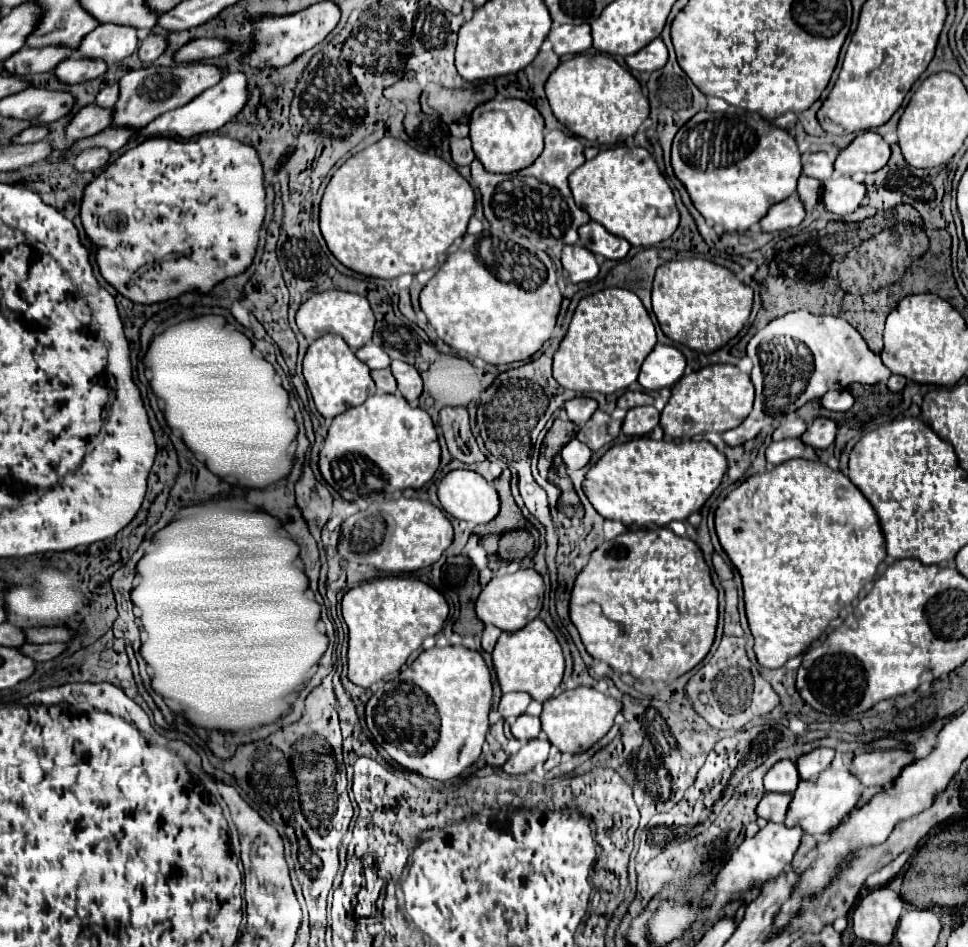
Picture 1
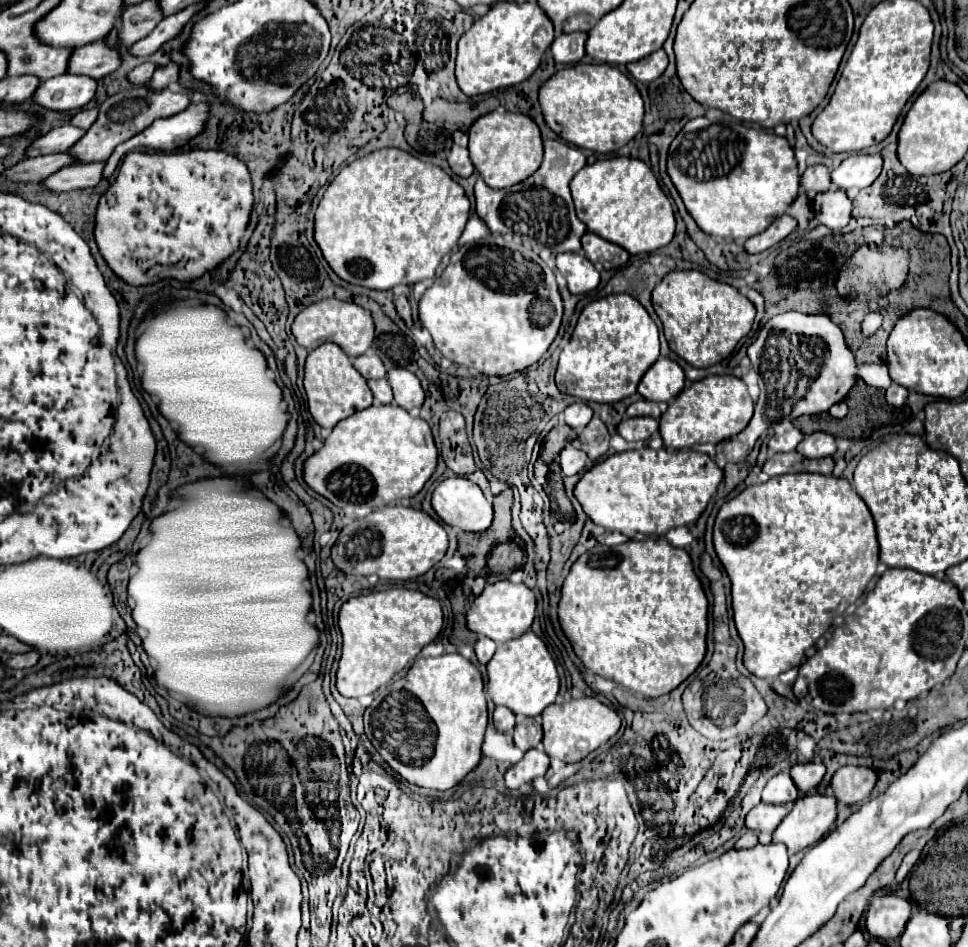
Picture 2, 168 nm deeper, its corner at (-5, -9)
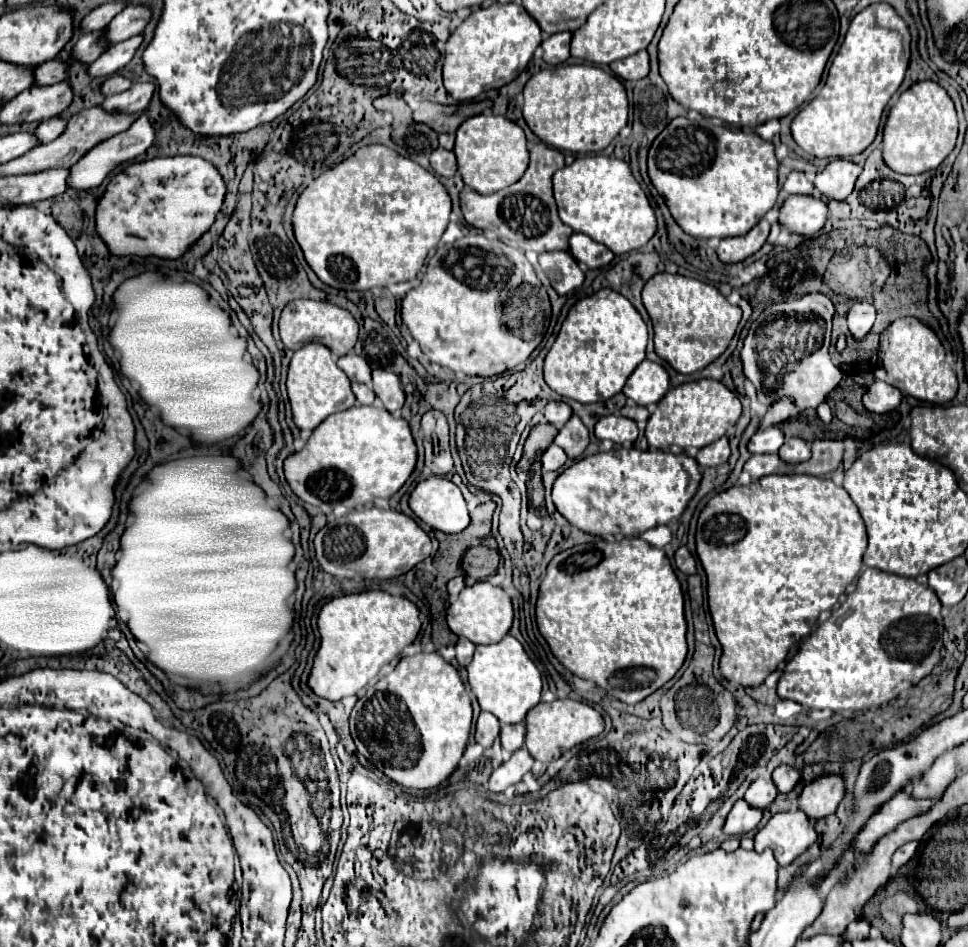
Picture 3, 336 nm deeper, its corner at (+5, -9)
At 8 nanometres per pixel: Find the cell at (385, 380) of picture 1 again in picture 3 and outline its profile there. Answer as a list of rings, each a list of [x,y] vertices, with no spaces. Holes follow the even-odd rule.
[[[352,383],[352,391],[354,391],[360,405],[372,405],[376,399],[374,391],[370,387],[366,387],[364,383]]]

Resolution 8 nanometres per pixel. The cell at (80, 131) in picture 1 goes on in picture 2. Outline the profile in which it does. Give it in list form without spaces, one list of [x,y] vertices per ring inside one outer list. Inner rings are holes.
[[[68,123],[50,129],[46,135],[40,135],[32,141],[32,145],[26,149],[26,157],[38,157],[38,155],[52,155],[62,153],[68,147],[72,147],[80,137],[84,135],[84,129],[72,127]]]

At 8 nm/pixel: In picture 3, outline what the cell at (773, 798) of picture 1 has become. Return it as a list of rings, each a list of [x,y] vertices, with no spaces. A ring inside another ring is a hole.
[[[740,799],[728,813],[724,833],[726,835],[742,835],[742,833],[756,829],[760,821],[762,821],[762,811],[756,807],[750,807],[744,799]]]

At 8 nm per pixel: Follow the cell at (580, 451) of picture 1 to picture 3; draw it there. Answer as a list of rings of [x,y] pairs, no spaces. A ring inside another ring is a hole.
[[[550,445],[550,449],[546,449],[546,453],[542,455],[542,465],[544,471],[558,471],[560,467],[564,467],[568,461],[568,455],[562,447],[558,445]]]

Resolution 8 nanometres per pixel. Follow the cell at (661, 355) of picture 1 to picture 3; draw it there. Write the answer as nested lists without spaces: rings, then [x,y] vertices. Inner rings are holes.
[[[644,359],[638,369],[628,377],[628,383],[624,387],[624,395],[632,399],[638,405],[650,405],[658,403],[670,387],[670,377],[668,371],[654,361]]]

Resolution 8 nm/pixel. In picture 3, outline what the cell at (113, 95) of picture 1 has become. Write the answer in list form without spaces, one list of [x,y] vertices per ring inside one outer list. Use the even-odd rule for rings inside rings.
[[[54,117],[54,119],[42,121],[34,133],[36,133],[36,137],[38,137],[42,143],[50,143],[50,141],[54,141],[58,135],[62,135],[62,131],[66,131],[66,125],[68,125],[66,119]]]

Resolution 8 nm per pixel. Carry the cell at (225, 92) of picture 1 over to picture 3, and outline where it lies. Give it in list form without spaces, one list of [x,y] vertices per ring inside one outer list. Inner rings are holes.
[[[138,117],[138,121],[134,121],[134,125],[126,131],[126,133],[118,133],[106,141],[102,141],[102,145],[96,145],[94,149],[90,149],[90,153],[86,153],[86,157],[82,157],[82,161],[78,161],[78,165],[74,165],[70,169],[70,187],[74,189],[94,189],[98,187],[104,177],[118,165],[124,161],[130,161],[142,153],[146,153],[146,149],[150,149],[156,143],[156,131],[150,123],[150,117]]]

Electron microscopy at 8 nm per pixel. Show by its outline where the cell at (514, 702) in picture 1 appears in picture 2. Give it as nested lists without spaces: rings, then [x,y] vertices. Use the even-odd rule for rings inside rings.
[[[496,707],[494,715],[492,715],[492,721],[494,721],[494,727],[498,731],[502,729],[504,733],[512,733],[512,729],[514,729],[514,715],[506,707]]]

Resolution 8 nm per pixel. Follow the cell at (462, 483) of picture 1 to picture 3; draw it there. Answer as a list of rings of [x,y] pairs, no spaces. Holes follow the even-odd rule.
[[[428,477],[410,495],[410,507],[426,525],[442,533],[460,533],[470,525],[462,491],[446,477]]]

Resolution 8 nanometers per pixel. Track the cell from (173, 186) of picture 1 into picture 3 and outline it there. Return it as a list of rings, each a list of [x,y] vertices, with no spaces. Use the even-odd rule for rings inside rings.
[[[154,157],[148,161],[132,163],[118,175],[114,175],[96,207],[96,233],[106,243],[114,257],[160,257],[180,259],[196,241],[214,225],[226,197],[226,183],[216,165],[202,157]],[[134,239],[144,243],[142,249],[134,249]]]

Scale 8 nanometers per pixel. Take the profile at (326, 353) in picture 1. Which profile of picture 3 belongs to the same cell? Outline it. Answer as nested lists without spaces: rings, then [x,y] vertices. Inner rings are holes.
[[[308,343],[300,347],[288,367],[288,397],[294,413],[294,423],[304,431],[314,431],[328,415],[346,411],[356,405],[356,397],[350,389],[350,379],[346,373],[336,365],[336,357],[330,353],[330,349],[322,343]]]

